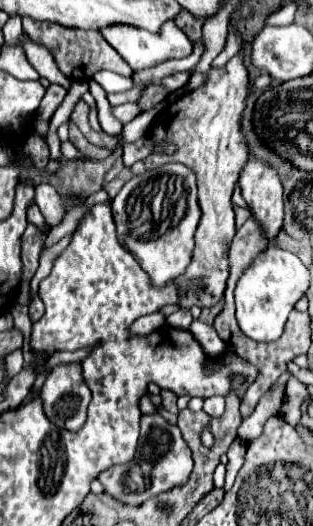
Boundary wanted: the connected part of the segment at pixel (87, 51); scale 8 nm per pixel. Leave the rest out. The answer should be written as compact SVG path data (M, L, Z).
M29 16L23 18L23 30L27 36L43 46L49 48L53 54L59 70L73 80L90 80L99 70L111 70L123 76L131 76L133 70L123 62L123 58L107 44L107 40L99 32L81 32L81 30L69 30L59 24L37 24L37 20L29 20Z

